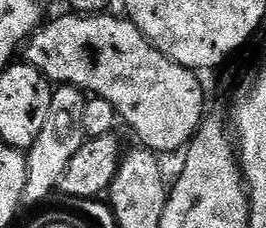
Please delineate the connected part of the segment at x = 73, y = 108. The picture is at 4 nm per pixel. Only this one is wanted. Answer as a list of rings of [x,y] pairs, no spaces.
[[[60,85],[52,95],[52,107],[48,110],[48,119],[44,122],[44,131],[40,131],[40,139],[28,150],[28,183],[24,187],[23,202],[28,206],[38,205],[46,201],[61,186],[64,171],[68,171],[68,163],[76,156],[76,151],[88,140],[82,120],[84,107],[88,100],[83,90],[71,85]]]

